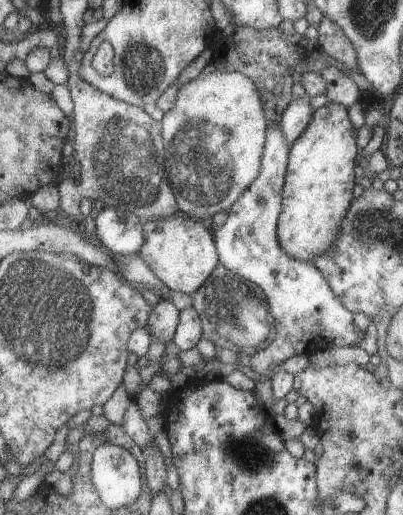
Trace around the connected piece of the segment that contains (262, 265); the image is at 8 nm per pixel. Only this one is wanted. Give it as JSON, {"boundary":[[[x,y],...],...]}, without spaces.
{"boundary":[[[278,122],[266,123],[266,141],[260,158],[260,167],[255,180],[242,192],[231,205],[225,223],[212,232],[214,247],[219,264],[236,275],[255,283],[264,294],[268,311],[274,317],[275,336],[263,349],[251,356],[251,370],[260,375],[269,375],[270,368],[295,355],[309,355],[325,347],[358,346],[364,333],[353,325],[353,314],[346,309],[336,297],[323,278],[323,275],[311,263],[289,257],[279,246],[276,239],[276,222],[282,203],[281,187],[288,163],[288,142],[283,136]]]}

